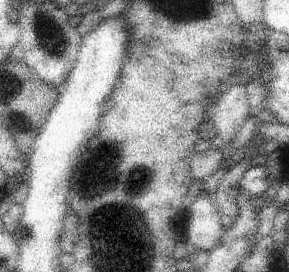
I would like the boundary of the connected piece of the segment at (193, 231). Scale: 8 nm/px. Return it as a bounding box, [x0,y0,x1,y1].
[183,193,223,250]

